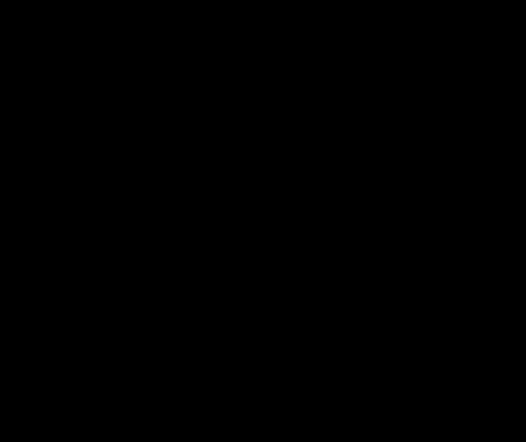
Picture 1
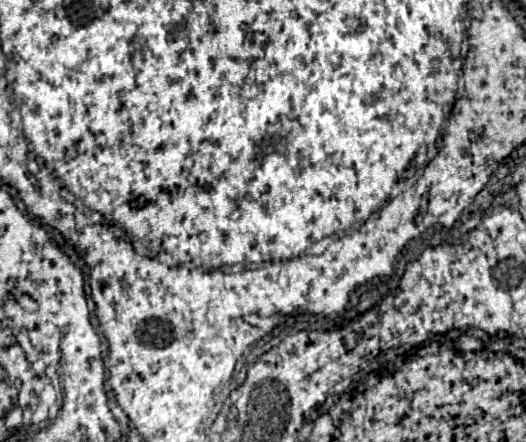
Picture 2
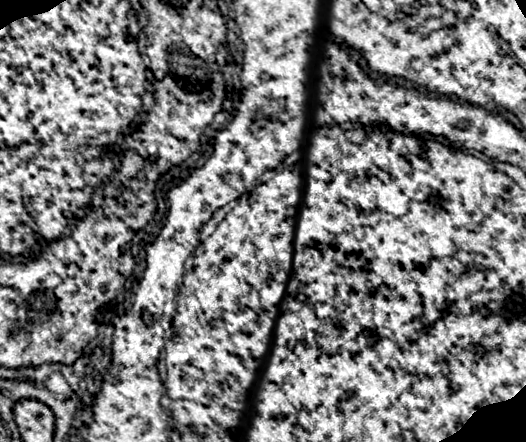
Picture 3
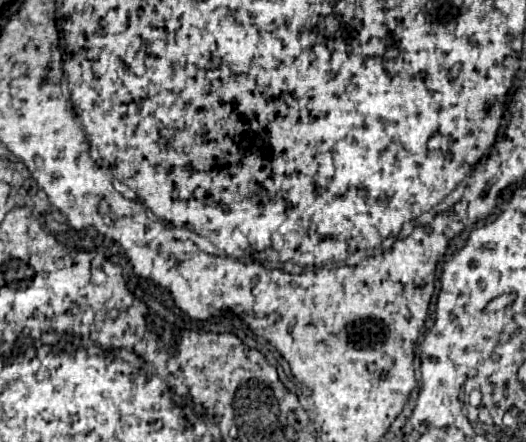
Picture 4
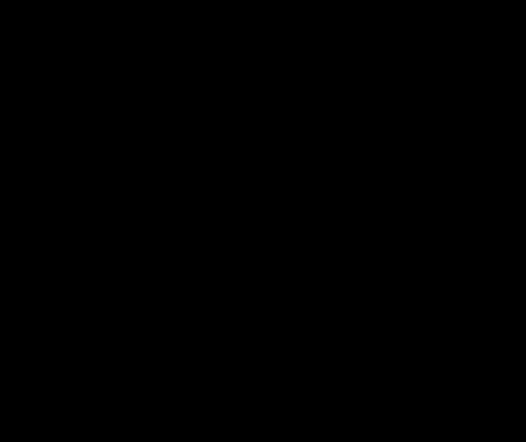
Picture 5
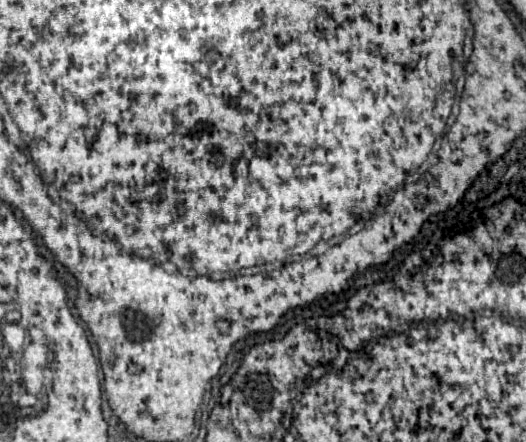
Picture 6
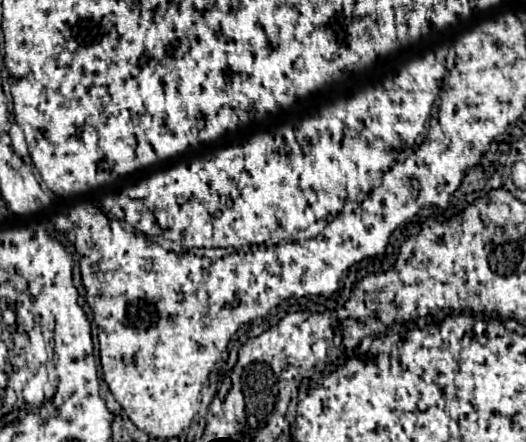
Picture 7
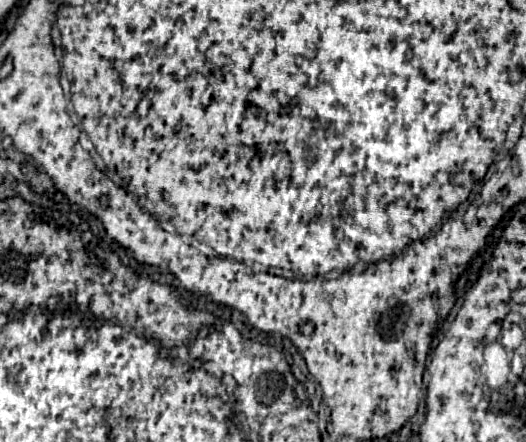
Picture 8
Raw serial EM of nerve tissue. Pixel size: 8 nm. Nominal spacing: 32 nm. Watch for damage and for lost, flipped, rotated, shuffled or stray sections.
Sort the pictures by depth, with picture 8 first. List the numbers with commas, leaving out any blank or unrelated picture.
8, 6, 3, 7, 2, 4

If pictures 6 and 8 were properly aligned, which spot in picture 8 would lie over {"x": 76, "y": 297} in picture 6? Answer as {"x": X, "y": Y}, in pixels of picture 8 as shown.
{"x": 449, "y": 297}

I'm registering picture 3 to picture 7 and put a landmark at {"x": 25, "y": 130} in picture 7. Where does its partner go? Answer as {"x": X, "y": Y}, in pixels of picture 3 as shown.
{"x": 521, "y": 193}

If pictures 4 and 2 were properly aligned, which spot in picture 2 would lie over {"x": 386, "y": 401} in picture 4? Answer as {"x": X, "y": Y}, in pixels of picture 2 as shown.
{"x": 139, "y": 401}

